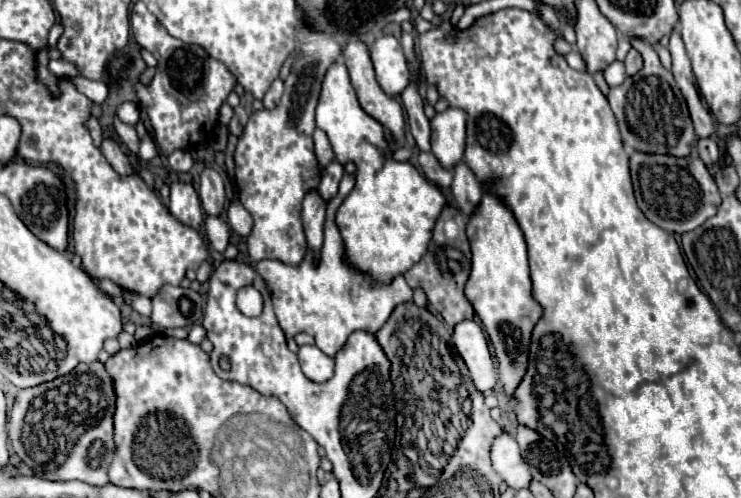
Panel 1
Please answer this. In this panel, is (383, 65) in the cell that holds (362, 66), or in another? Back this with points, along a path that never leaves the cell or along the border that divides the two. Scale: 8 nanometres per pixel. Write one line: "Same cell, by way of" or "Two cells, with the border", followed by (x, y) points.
Two cells, with the border (369, 45), (376, 81), (386, 95), (396, 99)

